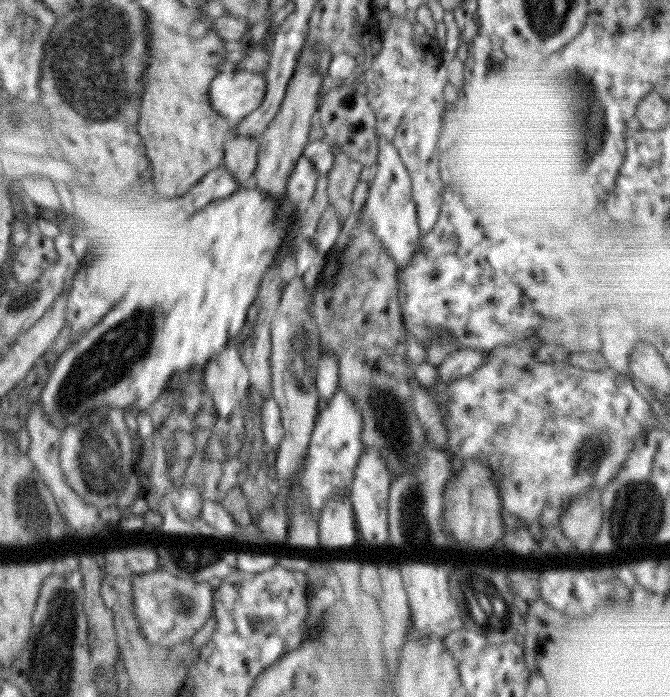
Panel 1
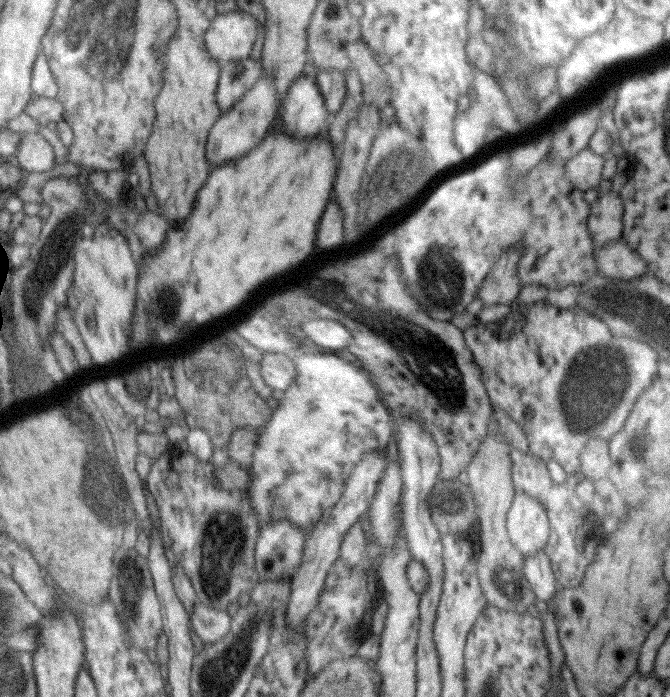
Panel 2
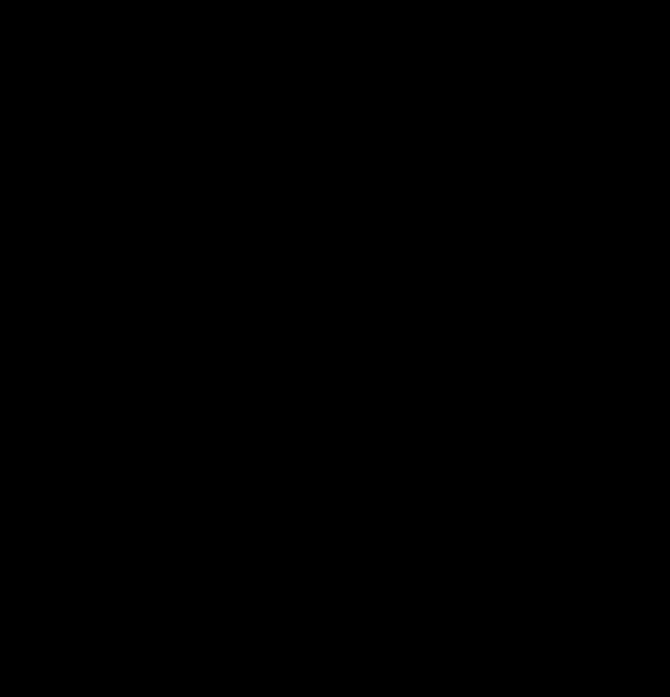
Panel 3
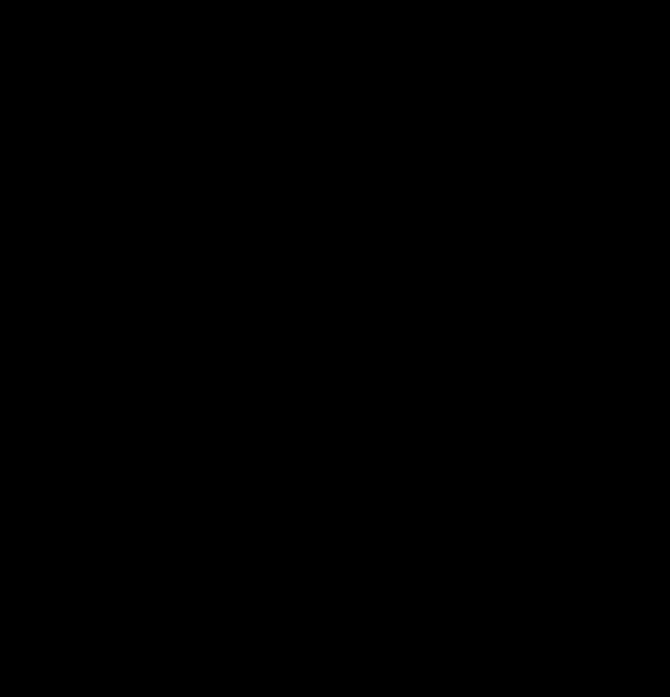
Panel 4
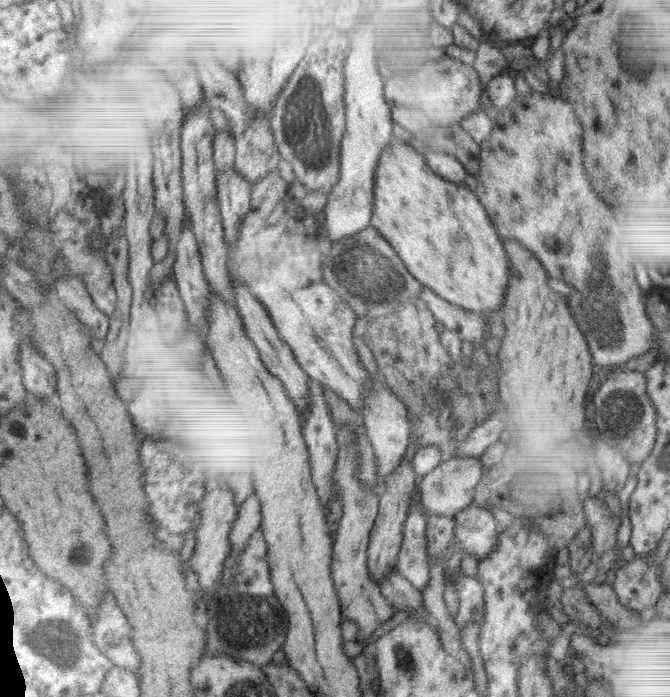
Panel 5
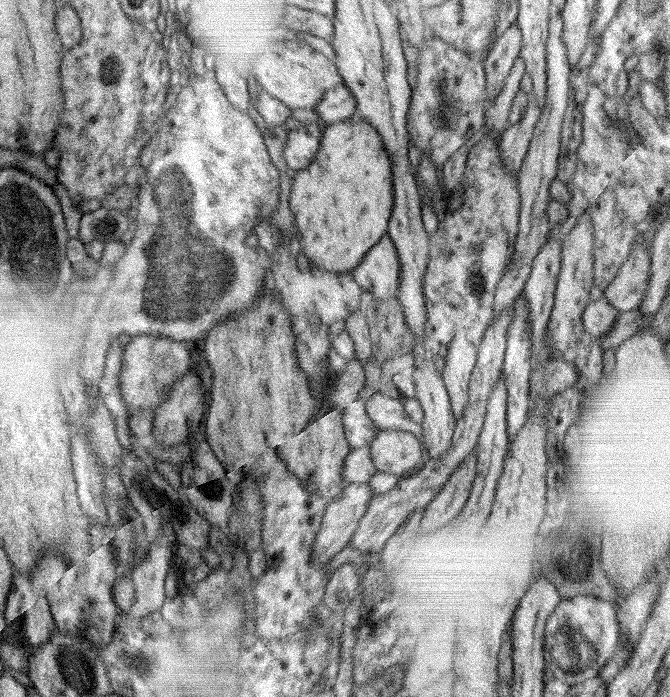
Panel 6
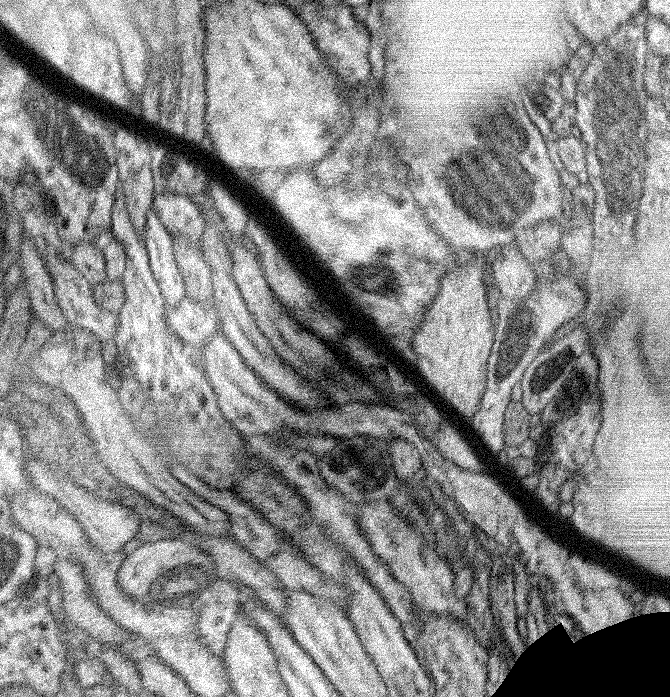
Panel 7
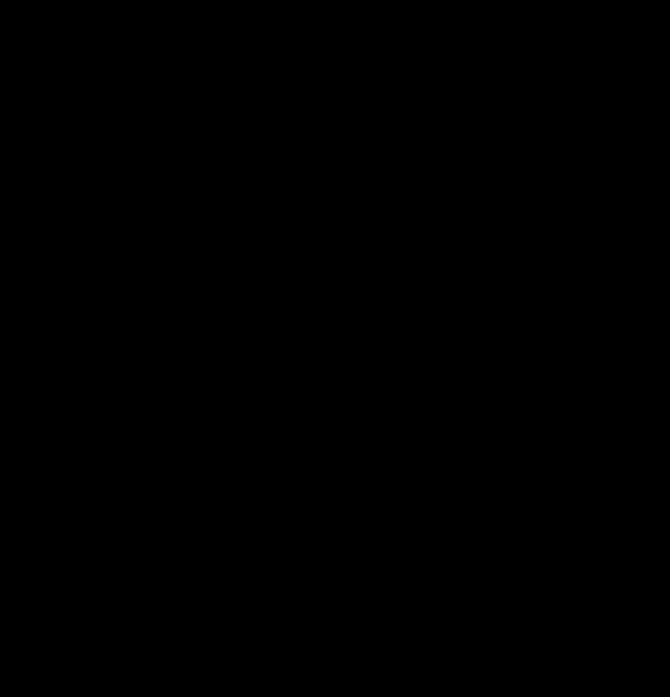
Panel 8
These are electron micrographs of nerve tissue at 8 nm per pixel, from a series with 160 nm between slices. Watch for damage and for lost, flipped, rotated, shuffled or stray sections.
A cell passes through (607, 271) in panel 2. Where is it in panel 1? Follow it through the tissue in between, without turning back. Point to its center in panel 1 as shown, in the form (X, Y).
(647, 364)

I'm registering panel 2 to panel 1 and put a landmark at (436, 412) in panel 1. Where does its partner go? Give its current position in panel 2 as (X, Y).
(473, 351)

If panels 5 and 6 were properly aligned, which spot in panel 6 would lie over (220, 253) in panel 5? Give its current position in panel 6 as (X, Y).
(515, 227)

